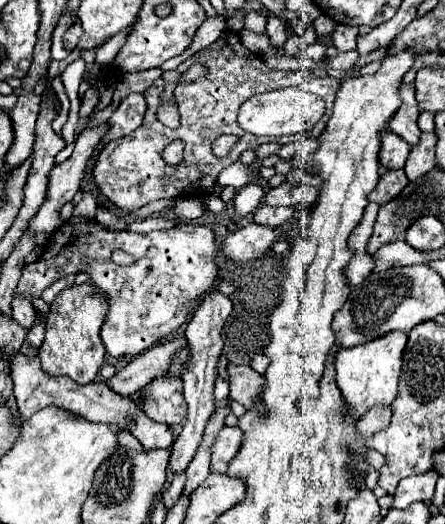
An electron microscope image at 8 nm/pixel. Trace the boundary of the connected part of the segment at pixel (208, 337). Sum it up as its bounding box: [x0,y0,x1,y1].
[169,292,231,474]

